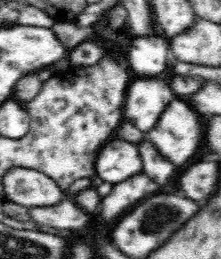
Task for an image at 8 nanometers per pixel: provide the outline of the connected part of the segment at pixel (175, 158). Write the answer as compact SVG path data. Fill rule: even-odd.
M175 99L157 121L157 127L147 131L147 137L173 165L183 165L195 155L203 137L203 125L187 103Z

